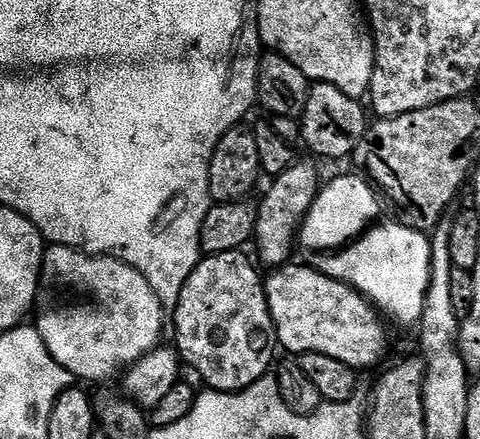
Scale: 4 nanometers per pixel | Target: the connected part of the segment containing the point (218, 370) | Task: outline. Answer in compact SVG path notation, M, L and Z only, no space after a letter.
M244 250L224 251L205 255L197 267L187 277L179 301L172 308L173 331L177 334L175 350L197 370L197 375L205 379L204 386L214 391L242 391L255 381L270 374L275 348L273 318L269 312L269 302L265 296L263 275L253 268Z

